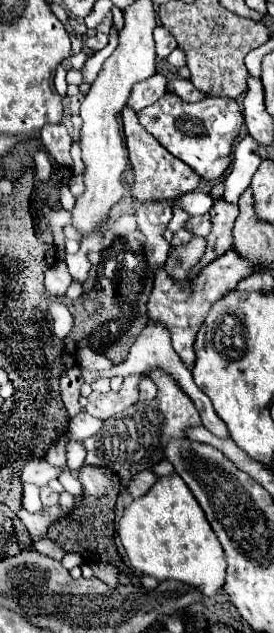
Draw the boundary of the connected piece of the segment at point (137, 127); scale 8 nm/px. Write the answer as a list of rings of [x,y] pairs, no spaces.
[[[125,107],[123,111],[123,131],[127,137],[127,149],[129,149],[129,161],[133,167],[133,197],[137,201],[169,201],[169,199],[177,199],[185,193],[191,193],[199,187],[199,175],[195,175],[193,169],[189,169],[189,165],[181,163],[181,159],[173,157],[161,143],[157,143],[157,139],[153,139],[153,135],[149,135],[137,115]]]

